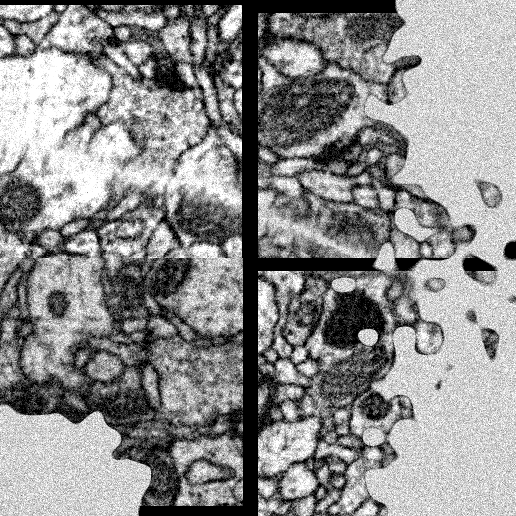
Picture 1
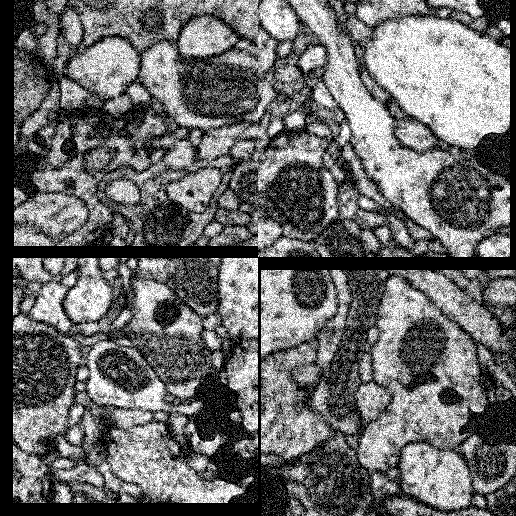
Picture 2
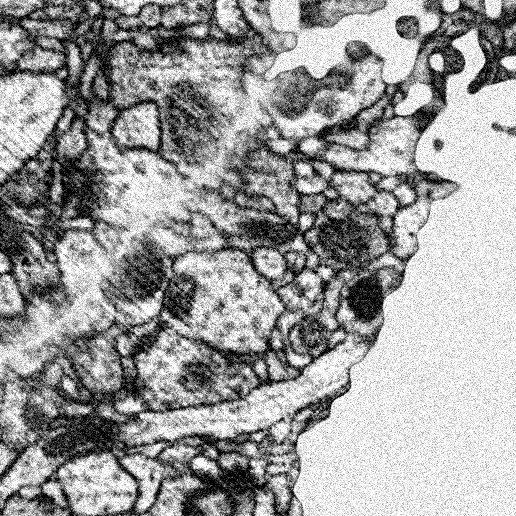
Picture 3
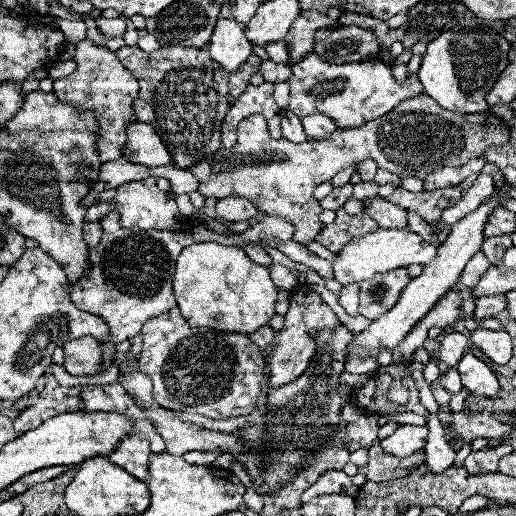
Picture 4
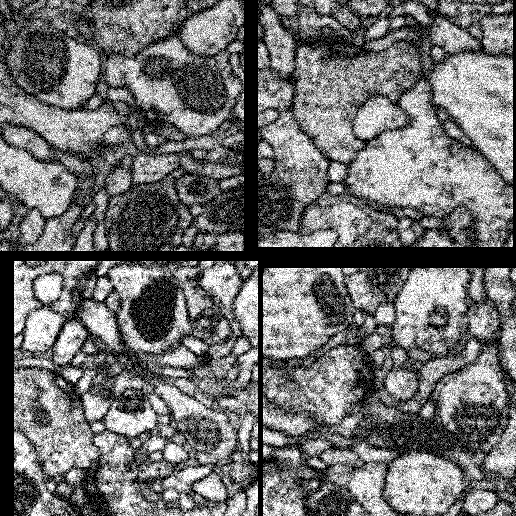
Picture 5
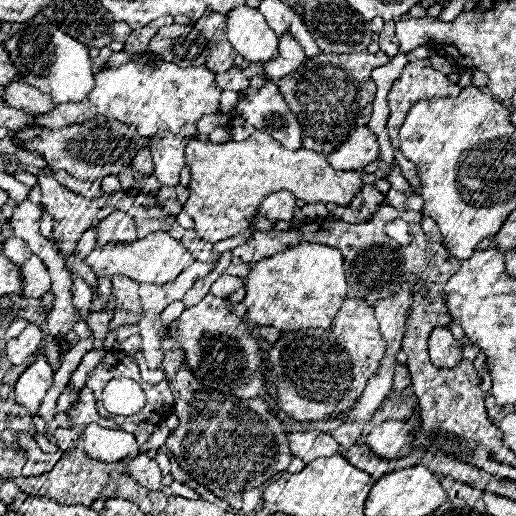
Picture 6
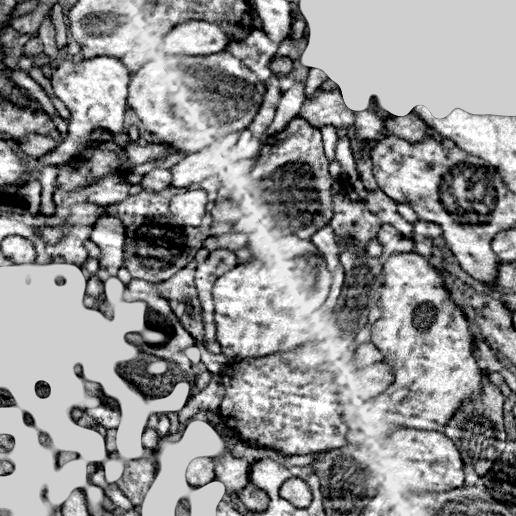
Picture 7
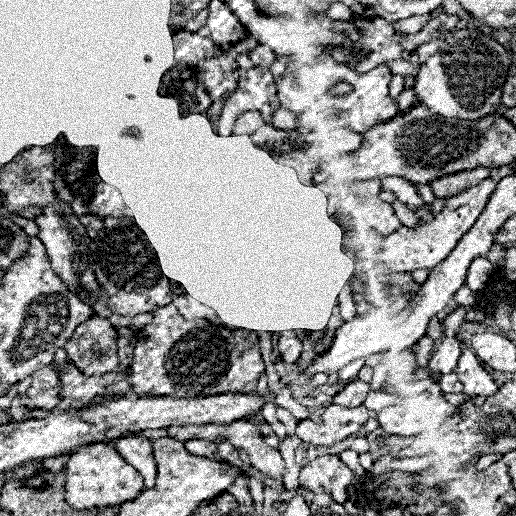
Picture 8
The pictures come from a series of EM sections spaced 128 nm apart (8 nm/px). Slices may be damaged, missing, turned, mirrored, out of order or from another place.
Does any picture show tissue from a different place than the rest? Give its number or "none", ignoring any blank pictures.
none

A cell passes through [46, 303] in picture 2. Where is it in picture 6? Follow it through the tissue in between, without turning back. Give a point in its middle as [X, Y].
[18, 351]

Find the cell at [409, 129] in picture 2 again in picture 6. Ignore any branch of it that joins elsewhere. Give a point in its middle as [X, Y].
[363, 148]

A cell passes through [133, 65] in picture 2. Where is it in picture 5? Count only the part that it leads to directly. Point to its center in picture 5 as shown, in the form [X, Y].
[55, 69]

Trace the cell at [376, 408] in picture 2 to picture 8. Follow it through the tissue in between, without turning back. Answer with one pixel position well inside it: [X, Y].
[92, 348]

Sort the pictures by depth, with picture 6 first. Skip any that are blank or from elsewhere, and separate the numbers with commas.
6, 4, 8, 3, 5, 1, 7, 2

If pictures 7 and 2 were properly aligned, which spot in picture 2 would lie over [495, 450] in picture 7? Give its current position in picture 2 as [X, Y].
[501, 469]

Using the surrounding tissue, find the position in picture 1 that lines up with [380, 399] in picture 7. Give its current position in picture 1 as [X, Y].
[104, 390]

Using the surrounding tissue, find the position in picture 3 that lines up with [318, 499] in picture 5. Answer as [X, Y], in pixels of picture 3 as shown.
[196, 495]

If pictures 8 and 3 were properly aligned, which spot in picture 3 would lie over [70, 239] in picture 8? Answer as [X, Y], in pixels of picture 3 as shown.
[79, 245]

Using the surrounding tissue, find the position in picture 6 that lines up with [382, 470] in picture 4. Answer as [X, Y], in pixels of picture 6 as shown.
[133, 470]

